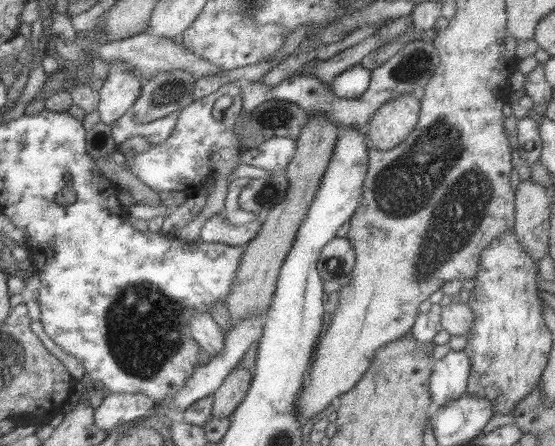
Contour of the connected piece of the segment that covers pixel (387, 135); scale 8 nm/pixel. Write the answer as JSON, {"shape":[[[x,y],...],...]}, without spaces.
{"shape":[[[418,93],[404,94],[382,104],[367,123],[367,148],[387,151],[403,142],[415,128],[420,105]]]}

